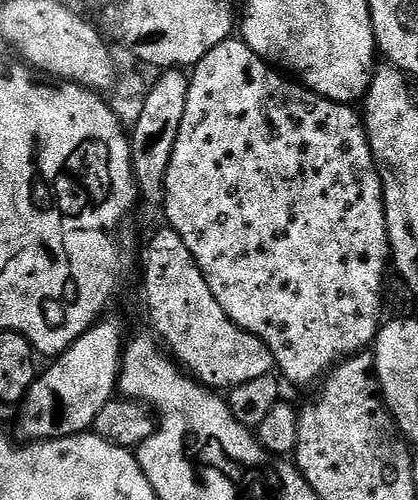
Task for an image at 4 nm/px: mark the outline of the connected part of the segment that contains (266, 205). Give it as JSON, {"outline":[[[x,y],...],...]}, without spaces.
{"outline":[[[231,38],[220,42],[216,50],[208,50],[208,54],[204,54],[204,58],[194,65],[189,78],[188,106],[184,106],[184,122],[180,122],[176,150],[172,150],[172,162],[166,175],[165,223],[174,228],[180,238],[184,238],[184,246],[188,246],[192,258],[196,258],[196,266],[200,266],[208,282],[208,290],[212,290],[216,302],[220,302],[224,314],[228,314],[236,326],[260,338],[260,342],[268,346],[274,355],[277,371],[294,384],[317,385],[343,360],[365,353],[374,344],[384,320],[382,287],[386,284],[386,268],[388,272],[392,257],[382,179],[374,165],[363,117],[359,113],[357,116],[351,105],[337,104],[325,96],[317,96],[301,83],[287,78],[277,67],[267,64],[256,55],[241,38]]]}

